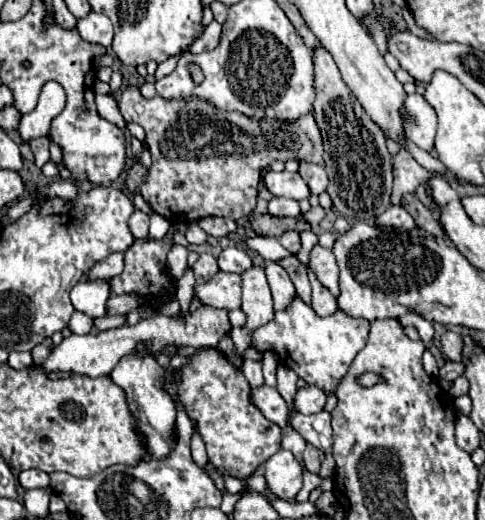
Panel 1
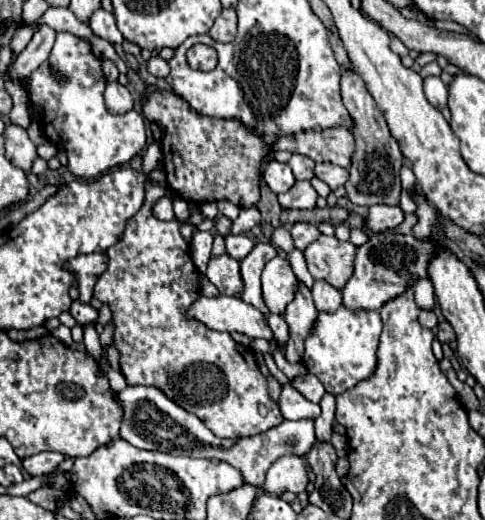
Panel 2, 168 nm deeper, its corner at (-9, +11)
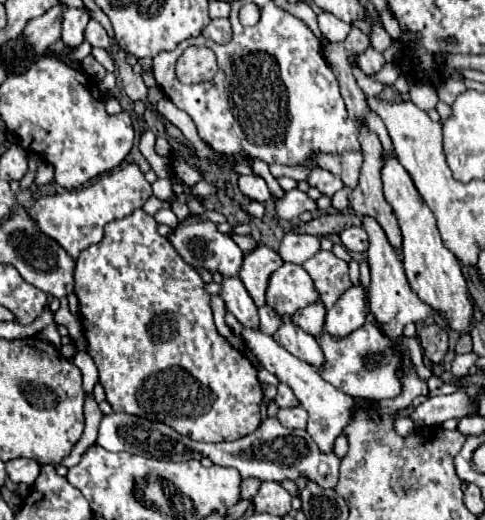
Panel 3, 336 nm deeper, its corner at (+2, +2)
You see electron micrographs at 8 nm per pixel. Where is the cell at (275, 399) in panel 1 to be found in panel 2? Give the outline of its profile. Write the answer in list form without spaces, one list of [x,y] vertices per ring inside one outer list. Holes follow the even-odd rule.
[[[286,385],[280,395],[280,411],[286,419],[316,419],[320,405],[304,399],[292,385]]]

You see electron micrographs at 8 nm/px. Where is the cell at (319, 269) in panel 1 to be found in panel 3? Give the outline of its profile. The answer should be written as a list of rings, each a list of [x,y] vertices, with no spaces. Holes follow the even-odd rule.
[[[319,250],[313,258],[303,262],[301,266],[311,276],[315,290],[319,292],[319,300],[327,308],[333,306],[333,302],[337,302],[341,292],[351,286],[347,262],[337,258],[333,252]]]

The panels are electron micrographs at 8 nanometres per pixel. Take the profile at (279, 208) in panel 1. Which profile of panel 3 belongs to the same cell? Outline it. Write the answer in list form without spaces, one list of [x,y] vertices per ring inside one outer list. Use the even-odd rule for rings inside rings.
[[[289,190],[285,192],[281,198],[275,200],[275,212],[279,218],[283,220],[295,220],[299,218],[305,210],[311,210],[315,212],[315,200],[311,200],[305,192],[301,190]]]

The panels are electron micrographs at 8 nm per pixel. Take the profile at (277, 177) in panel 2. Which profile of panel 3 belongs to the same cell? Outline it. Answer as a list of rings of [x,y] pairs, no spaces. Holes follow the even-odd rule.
[[[239,176],[239,190],[257,202],[271,202],[273,194],[261,176]]]

